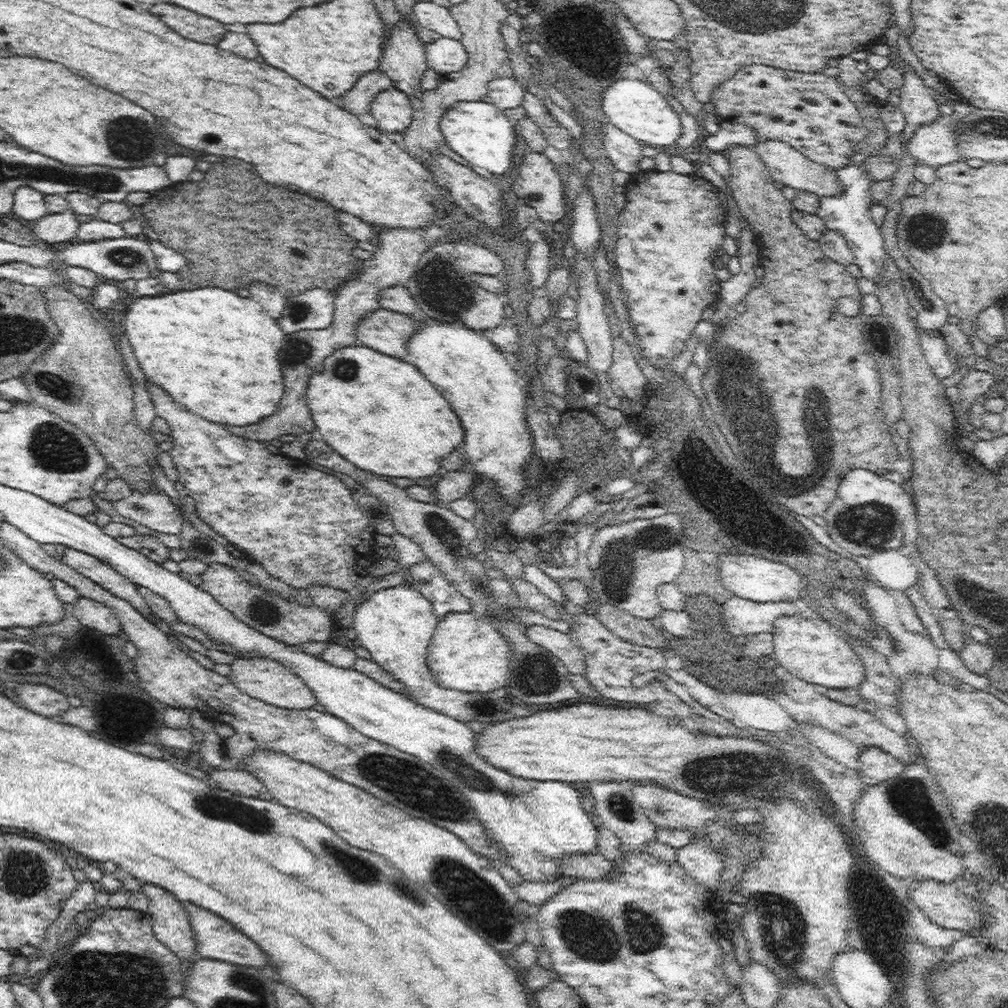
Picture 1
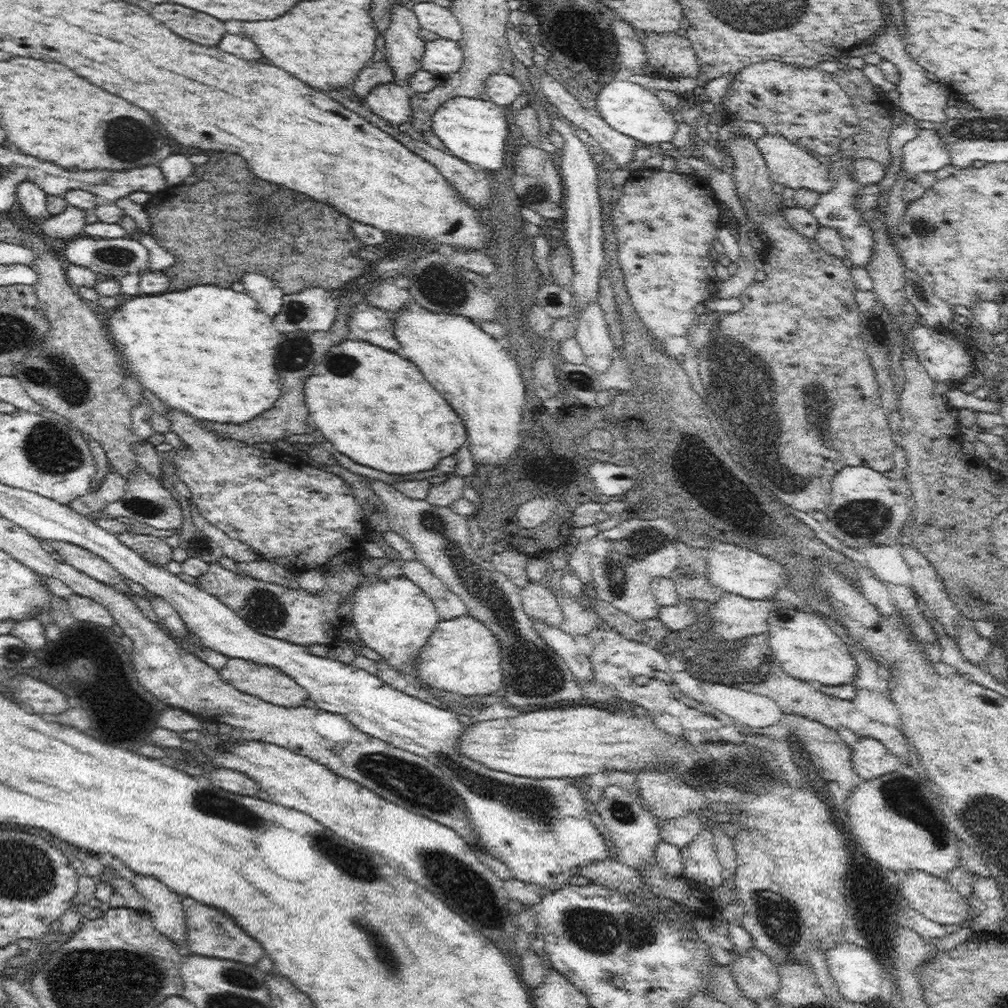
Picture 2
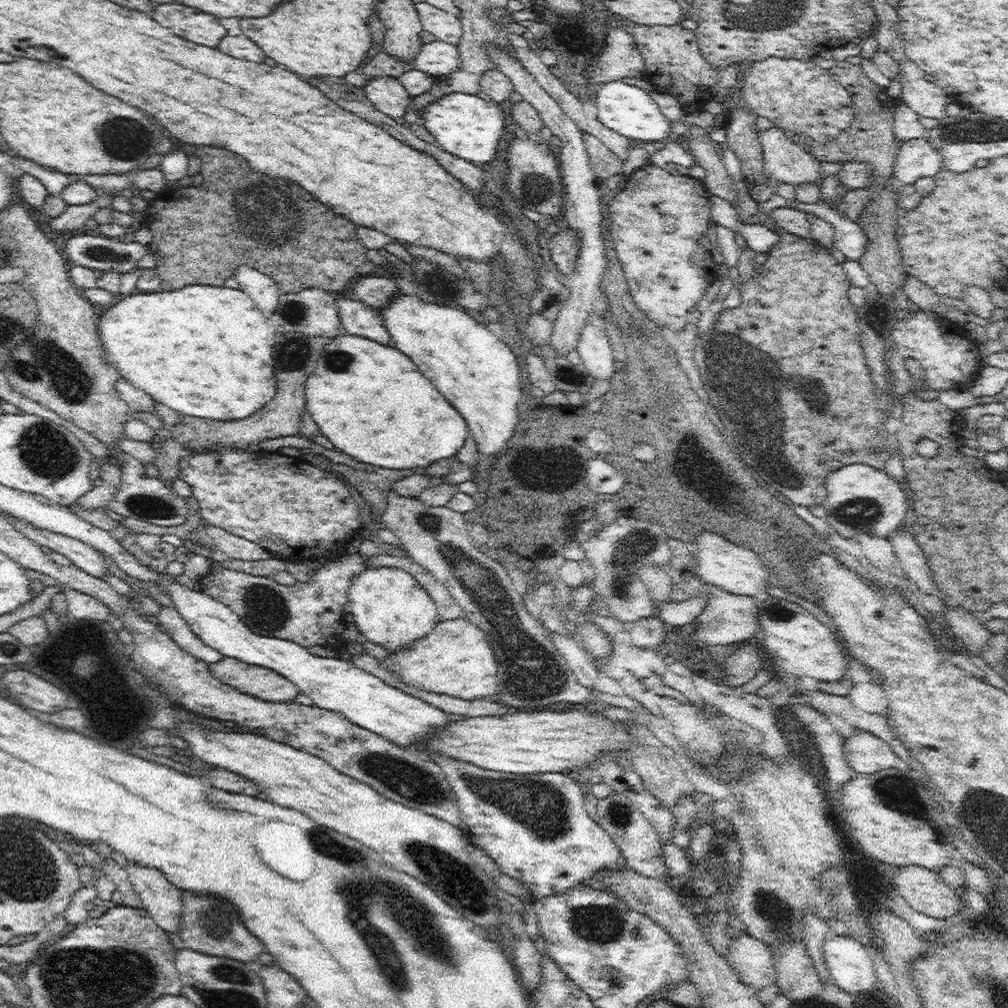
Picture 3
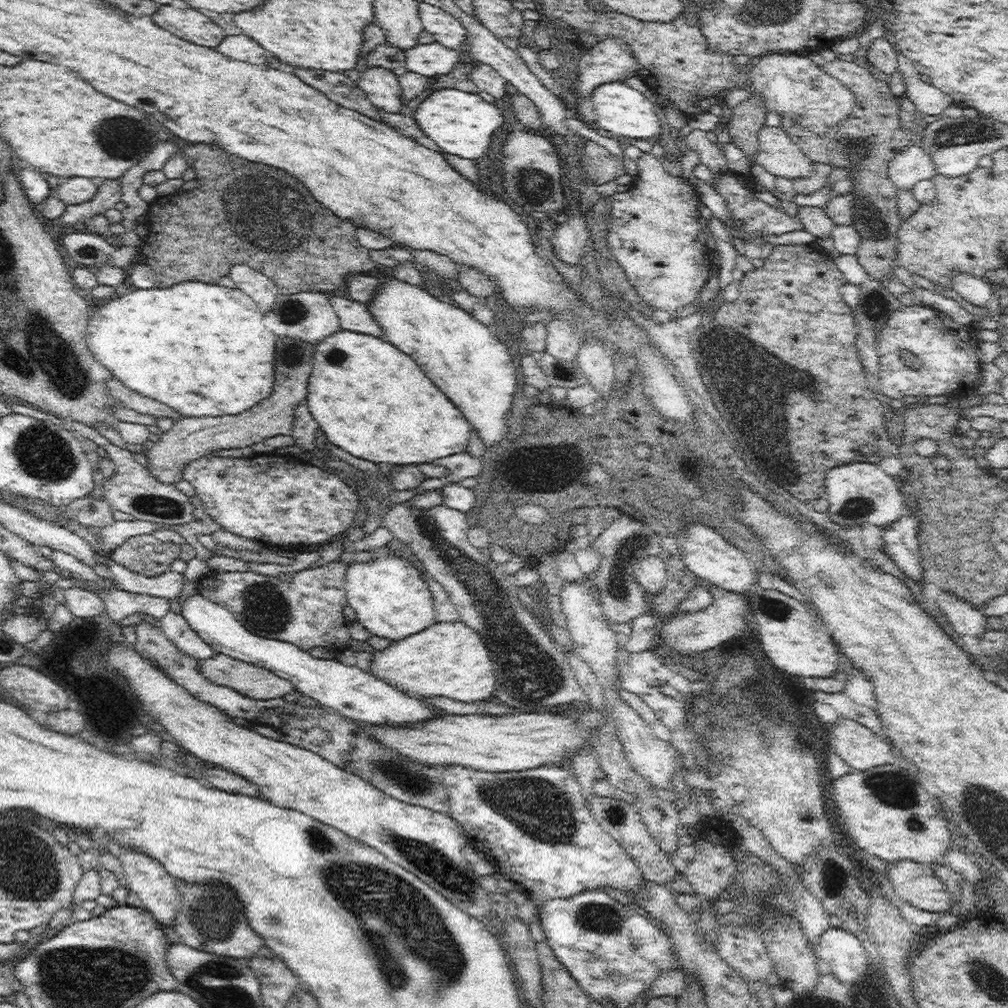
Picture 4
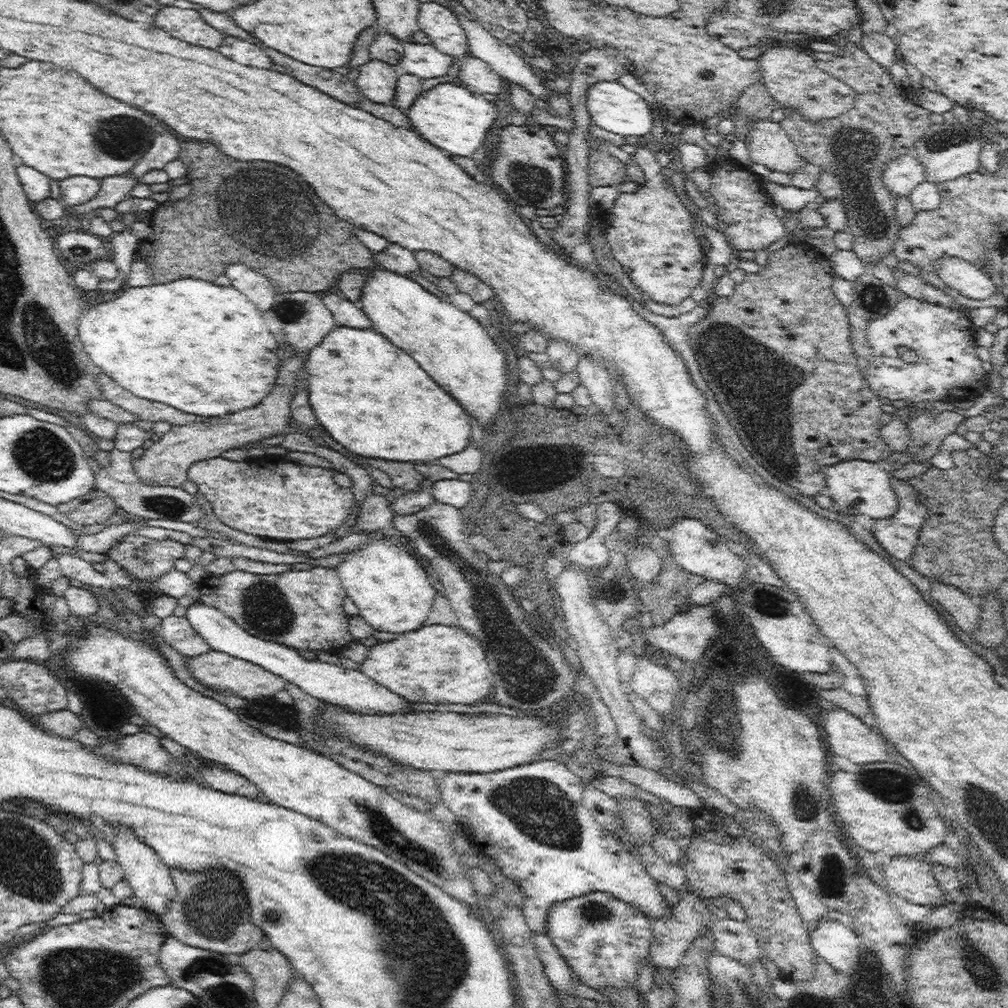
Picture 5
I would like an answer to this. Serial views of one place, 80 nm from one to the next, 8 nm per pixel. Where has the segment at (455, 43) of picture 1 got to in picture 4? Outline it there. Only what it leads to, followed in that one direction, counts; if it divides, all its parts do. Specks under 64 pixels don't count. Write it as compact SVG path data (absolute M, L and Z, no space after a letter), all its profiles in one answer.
M439 42L416 44L405 52L406 69L422 76L448 75L458 64L459 52Z

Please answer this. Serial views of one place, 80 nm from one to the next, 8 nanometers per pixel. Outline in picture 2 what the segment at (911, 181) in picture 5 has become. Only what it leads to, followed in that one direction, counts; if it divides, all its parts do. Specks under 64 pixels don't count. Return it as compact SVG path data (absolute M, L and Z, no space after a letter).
M918 128L918 136L902 147L901 168L907 178L913 179L918 172L938 174L950 162L948 151L934 129Z

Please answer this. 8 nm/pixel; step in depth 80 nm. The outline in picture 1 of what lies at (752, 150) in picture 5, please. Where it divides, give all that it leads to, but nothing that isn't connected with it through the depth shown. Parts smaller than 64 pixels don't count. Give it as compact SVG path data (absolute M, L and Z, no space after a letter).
M758 141L754 149L760 159L762 159L762 162L764 162L764 165L766 165L768 174L775 181L791 186L796 191L809 190L816 193L819 197L834 196L841 191L841 182L838 180L836 170L810 160L810 158L804 156L799 150L794 149L793 146L784 141Z

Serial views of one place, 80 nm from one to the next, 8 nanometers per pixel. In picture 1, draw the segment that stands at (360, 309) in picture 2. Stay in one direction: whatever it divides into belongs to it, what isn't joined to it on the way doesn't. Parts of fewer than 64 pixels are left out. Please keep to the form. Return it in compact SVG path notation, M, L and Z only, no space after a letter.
M380 308L356 326L356 345L378 350L385 356L406 360L410 338L420 330L421 320Z

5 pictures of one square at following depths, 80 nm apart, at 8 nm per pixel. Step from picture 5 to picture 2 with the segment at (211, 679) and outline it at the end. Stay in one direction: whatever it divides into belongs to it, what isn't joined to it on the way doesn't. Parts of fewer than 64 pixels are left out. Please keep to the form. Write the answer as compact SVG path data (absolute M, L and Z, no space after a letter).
M234 657L229 658L227 665L218 671L221 679L234 688L276 706L302 706L309 698L308 692L293 678L267 664Z

